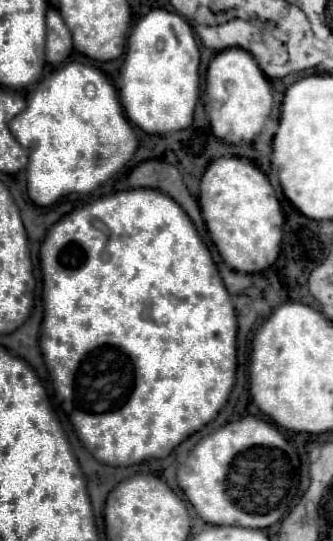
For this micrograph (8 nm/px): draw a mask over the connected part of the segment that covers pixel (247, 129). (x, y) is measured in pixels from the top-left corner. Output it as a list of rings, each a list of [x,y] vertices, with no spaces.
[[[227,48],[219,52],[207,68],[207,116],[213,134],[227,144],[249,144],[261,134],[265,120],[271,114],[273,94],[267,76],[247,50]]]

